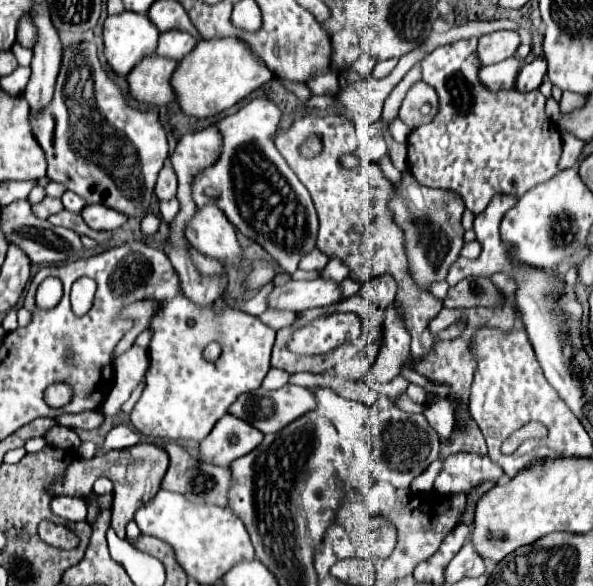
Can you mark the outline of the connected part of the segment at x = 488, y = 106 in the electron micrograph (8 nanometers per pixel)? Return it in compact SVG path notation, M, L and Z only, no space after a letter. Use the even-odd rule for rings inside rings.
M476 37L460 39L438 47L420 61L422 81L434 87L438 93L440 113L434 123L422 125L408 135L408 169L420 185L450 189L458 193L464 205L478 215L486 209L496 193L512 193L516 197L522 197L524 191L552 179L558 173L562 139L556 123L544 113L546 97L538 89L528 93L520 93L514 89L490 93L482 87L478 79L480 63L476 57L476 45Z

